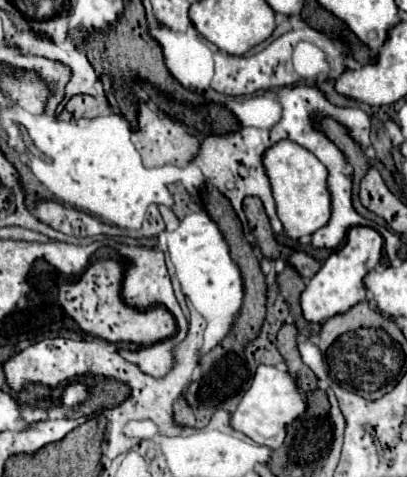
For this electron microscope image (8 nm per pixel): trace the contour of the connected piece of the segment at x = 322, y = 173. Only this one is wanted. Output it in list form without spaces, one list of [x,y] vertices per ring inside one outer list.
[[[281,141],[265,153],[265,169],[271,179],[273,197],[277,203],[277,215],[291,239],[309,237],[329,223],[331,217],[331,193],[327,187],[327,167],[307,149],[297,143]]]

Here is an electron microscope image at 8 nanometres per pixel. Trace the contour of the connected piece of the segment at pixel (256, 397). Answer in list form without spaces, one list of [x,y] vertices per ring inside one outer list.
[[[261,365],[257,367],[255,379],[249,387],[249,391],[243,395],[237,409],[231,413],[229,425],[231,429],[247,435],[259,445],[265,445],[269,449],[279,449],[285,439],[285,427],[295,421],[303,411],[307,409],[305,395],[299,391],[295,379],[287,371],[279,371],[277,367]]]

